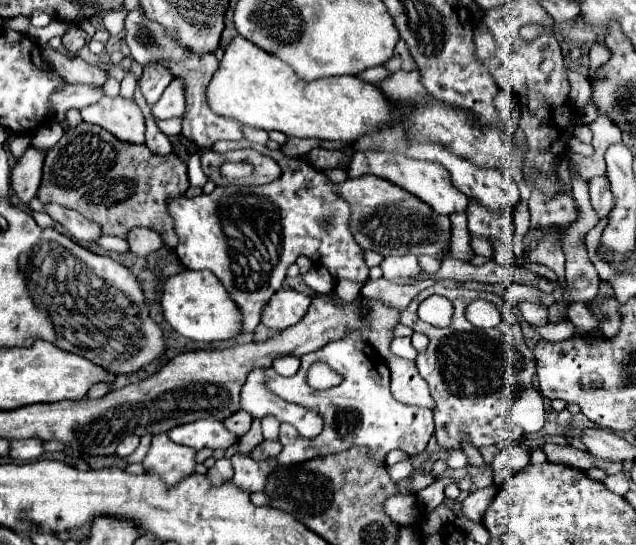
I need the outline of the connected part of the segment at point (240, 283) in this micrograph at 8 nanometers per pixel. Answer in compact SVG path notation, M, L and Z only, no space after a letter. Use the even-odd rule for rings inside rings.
M219 141L213 145L213 151L227 151L227 149L257 149L265 155L275 157L275 161L281 165L281 177L267 185L229 185L229 187L217 187L211 195L199 195L199 197L179 197L169 203L169 211L175 219L181 217L185 221L193 223L175 223L175 233L179 237L177 255L181 263L187 269L209 269L227 289L229 297L241 311L241 331L253 333L253 329L259 325L259 311L263 303L281 287L287 267L295 263L299 255L307 255L311 261L319 261L333 279L349 279L349 281L367 281L369 279L369 267L363 259L363 249L357 245L357 241L351 235L349 219L351 219L351 207L349 203L339 197L333 191L335 183L327 177L323 171L313 171L301 161L299 157L287 157L281 151L269 151L267 147L257 147L247 141L231 143L231 141ZM333 217L331 229L321 229L321 219Z

